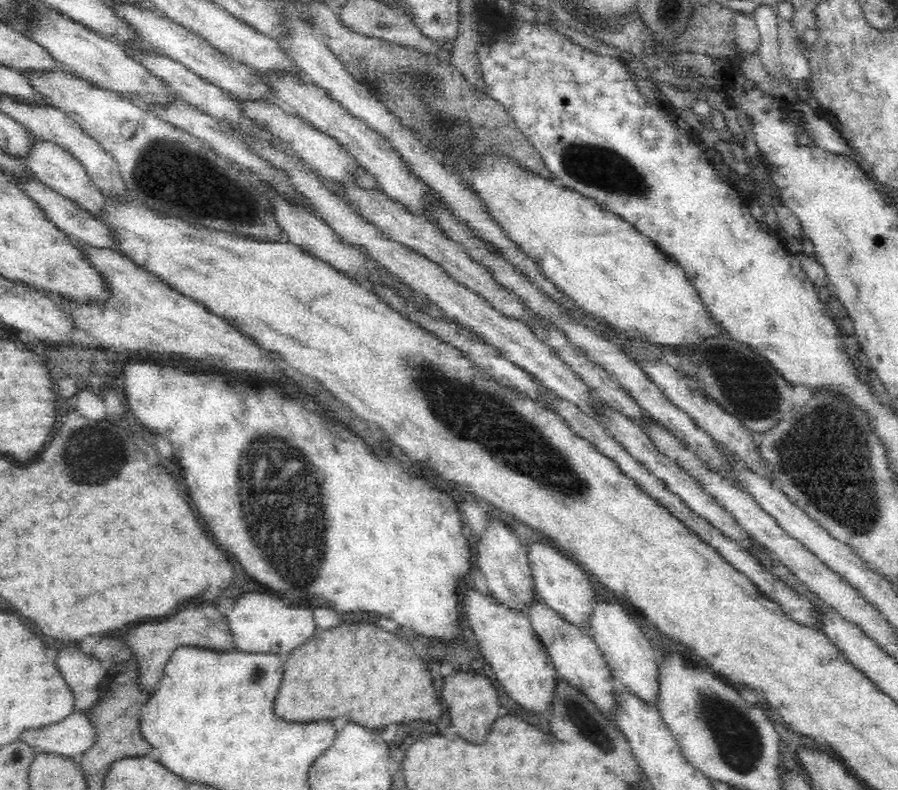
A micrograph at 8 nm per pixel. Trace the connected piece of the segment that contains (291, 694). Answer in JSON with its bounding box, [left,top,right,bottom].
[272,624,440,730]

